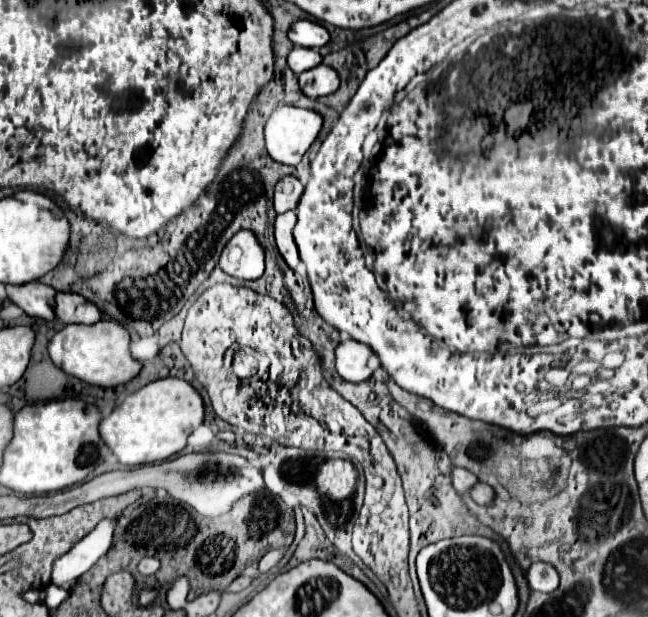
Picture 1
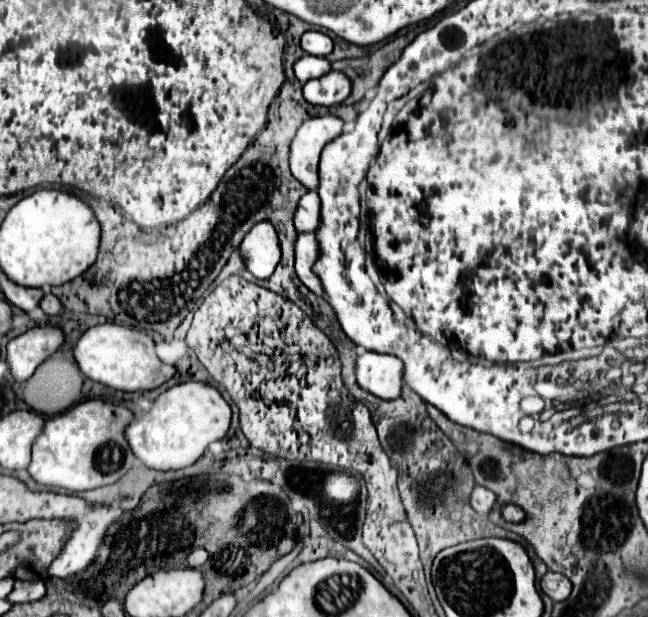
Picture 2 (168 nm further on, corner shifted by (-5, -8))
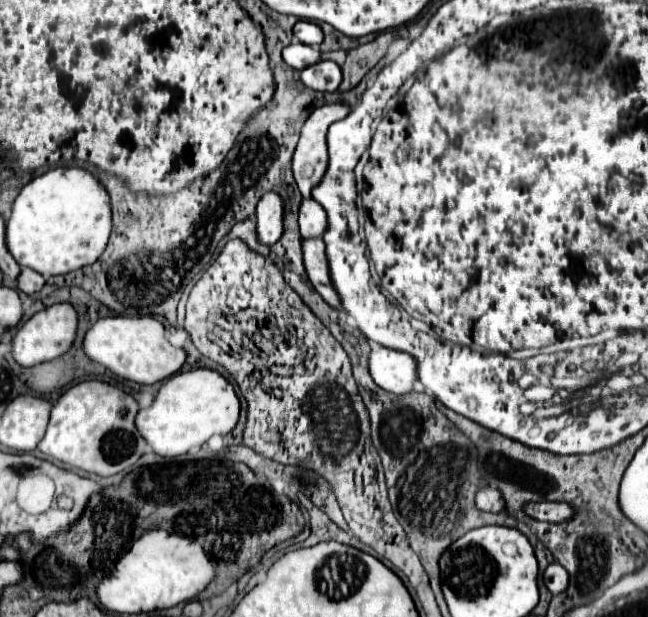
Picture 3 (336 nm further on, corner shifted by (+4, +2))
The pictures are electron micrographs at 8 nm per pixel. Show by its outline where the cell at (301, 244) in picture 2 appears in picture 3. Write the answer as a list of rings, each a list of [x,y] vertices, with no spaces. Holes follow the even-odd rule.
[[[307,238],[303,240],[303,266],[313,288],[327,300],[333,308],[339,308],[339,296],[335,294],[331,280],[327,278],[327,258],[325,258],[325,242],[323,238]]]

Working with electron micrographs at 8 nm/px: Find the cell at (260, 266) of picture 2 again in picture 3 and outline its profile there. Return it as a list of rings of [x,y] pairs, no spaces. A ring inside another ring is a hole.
[[[267,192],[257,204],[257,238],[273,246],[283,234],[283,202],[275,192]]]

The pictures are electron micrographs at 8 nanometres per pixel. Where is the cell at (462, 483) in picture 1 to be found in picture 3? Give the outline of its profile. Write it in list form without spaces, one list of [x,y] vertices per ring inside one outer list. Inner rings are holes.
[[[483,486],[477,490],[475,504],[479,510],[485,510],[485,512],[501,512],[503,510],[503,498],[491,486]]]

